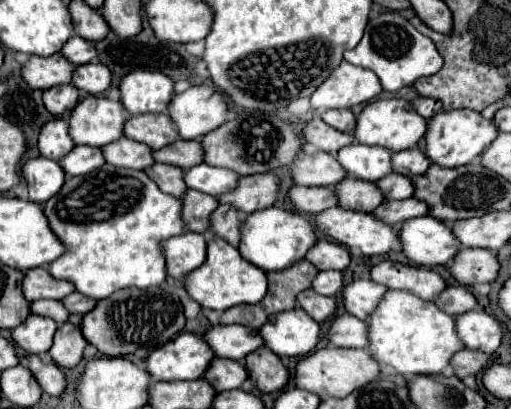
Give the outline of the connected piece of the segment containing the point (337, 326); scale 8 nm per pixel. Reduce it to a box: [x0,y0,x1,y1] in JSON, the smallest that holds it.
[328,314,368,348]

